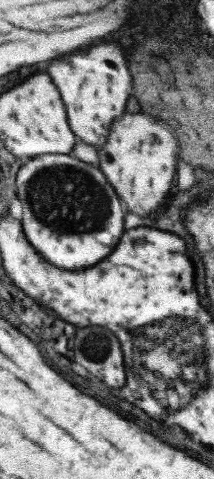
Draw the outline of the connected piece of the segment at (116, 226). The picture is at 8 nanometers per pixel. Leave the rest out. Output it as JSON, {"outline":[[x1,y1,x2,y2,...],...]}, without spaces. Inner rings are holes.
{"outline":[[49,154,29,159,17,173,25,233,49,263,81,270,113,253,125,233,125,211,104,170,70,154]]}

